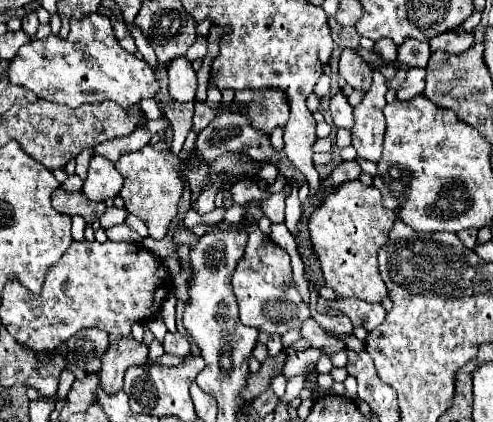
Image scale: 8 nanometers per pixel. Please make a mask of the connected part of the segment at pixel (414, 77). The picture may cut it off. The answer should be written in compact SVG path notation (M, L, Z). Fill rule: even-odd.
M410 69L406 83L396 91L396 95L398 95L398 99L404 99L404 101L412 99L424 91L424 85L426 85L426 71L424 69Z

